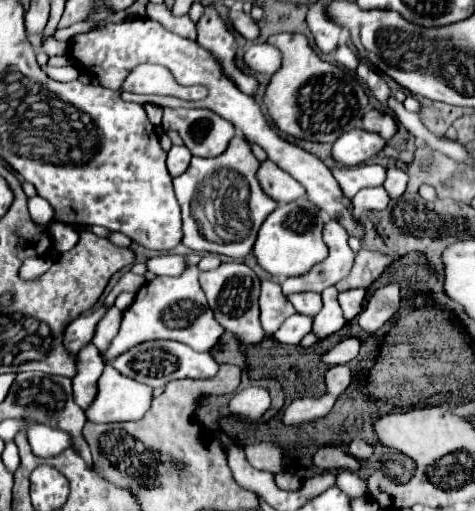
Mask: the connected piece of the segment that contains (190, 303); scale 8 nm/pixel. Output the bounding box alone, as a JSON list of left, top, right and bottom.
[104,266,224,360]

